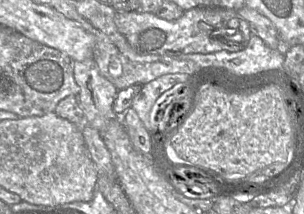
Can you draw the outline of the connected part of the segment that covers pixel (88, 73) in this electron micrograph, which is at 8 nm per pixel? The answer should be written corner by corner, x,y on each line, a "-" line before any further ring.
94,58
84,61
74,61
74,78
80,88
77,97
84,112
84,121
100,131
106,123
118,116
113,110
118,89
100,73

